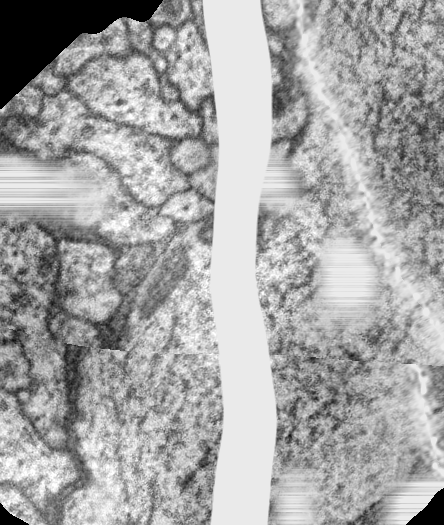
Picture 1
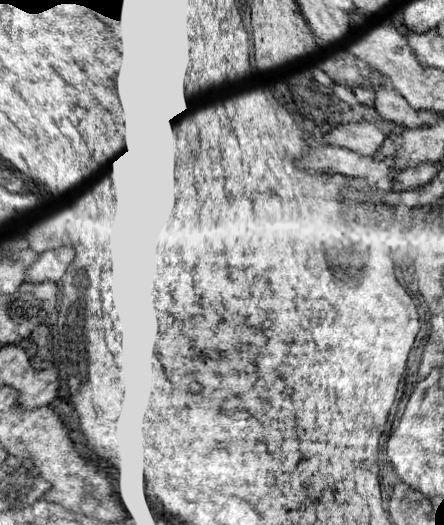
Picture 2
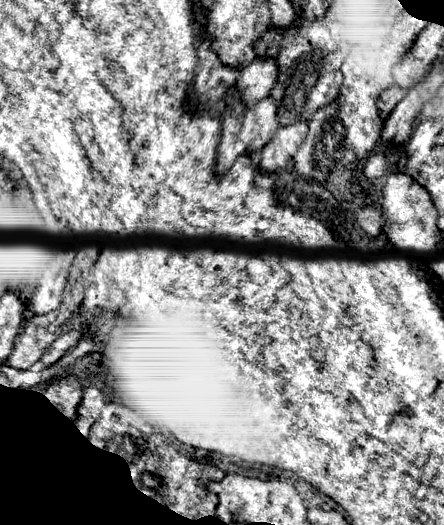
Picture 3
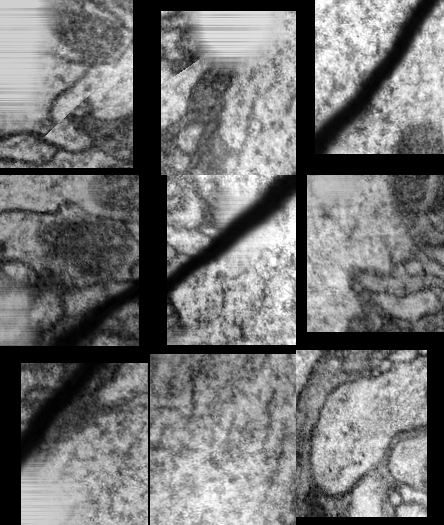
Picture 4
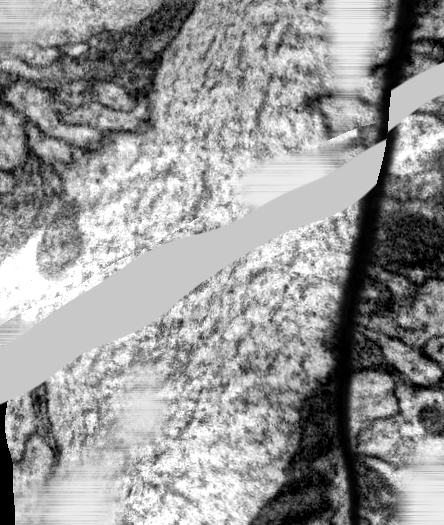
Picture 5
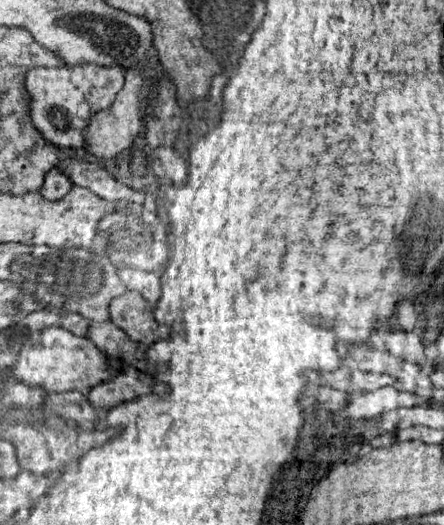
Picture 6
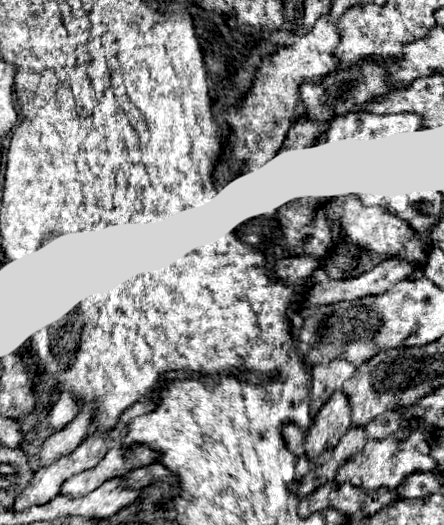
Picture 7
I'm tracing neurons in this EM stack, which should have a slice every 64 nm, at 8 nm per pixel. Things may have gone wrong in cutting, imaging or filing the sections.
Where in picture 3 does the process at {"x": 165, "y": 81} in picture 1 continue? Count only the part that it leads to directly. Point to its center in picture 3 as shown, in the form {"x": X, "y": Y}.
{"x": 281, "y": 15}

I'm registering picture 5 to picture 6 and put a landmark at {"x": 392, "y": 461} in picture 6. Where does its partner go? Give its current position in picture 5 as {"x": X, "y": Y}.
{"x": 66, "y": 25}

